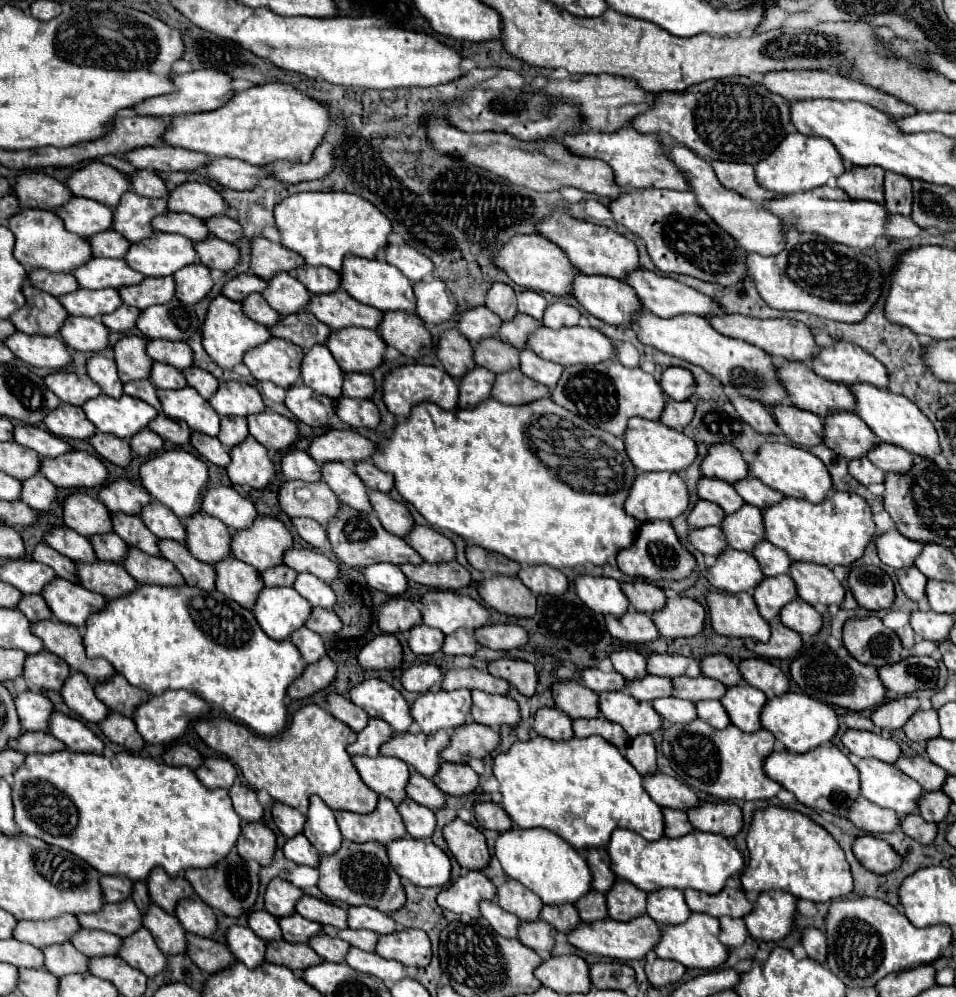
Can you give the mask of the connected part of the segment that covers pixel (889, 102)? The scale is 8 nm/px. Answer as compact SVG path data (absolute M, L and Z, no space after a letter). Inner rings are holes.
M780 70L780 72L766 72L764 74L764 80L762 80L762 86L768 88L770 92L774 94L780 94L782 98L788 98L788 100L802 100L802 98L830 98L830 100L858 100L858 102L864 102L864 104L870 104L874 106L876 110L882 110L884 114L888 116L908 116L908 114L914 114L916 110L912 106L908 106L906 102L900 102L896 100L894 96L888 96L876 88L870 88L862 82L850 82L846 78L840 78L836 72L822 72L822 70L794 70L794 72L788 72L788 70Z

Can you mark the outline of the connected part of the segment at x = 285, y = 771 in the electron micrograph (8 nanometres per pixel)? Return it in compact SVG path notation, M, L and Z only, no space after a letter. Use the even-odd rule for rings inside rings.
M316 704L302 706L292 716L292 724L286 732L276 738L258 736L244 724L222 718L204 718L204 722L196 722L194 728L214 752L222 754L242 770L246 782L254 790L264 788L276 802L292 806L302 814L308 812L310 796L314 794L332 810L354 814L370 814L376 810L376 792L364 784L352 756L346 752L346 746L356 742L356 732Z

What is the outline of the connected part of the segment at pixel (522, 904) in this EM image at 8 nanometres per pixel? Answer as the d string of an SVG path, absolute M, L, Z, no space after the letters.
M508 880L504 886L498 886L498 904L510 912L516 914L522 922L536 922L540 920L540 910L542 902L532 894L530 890L524 890L520 882Z

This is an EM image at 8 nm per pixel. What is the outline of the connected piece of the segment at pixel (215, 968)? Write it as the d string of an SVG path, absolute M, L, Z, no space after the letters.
M188 934L186 938L188 938L186 954L204 974L216 974L226 970L228 966L234 966L236 958L226 948L226 944L220 944L212 938L200 938L194 934Z

